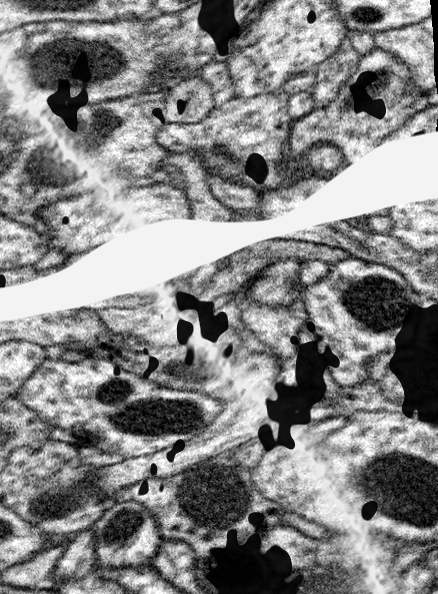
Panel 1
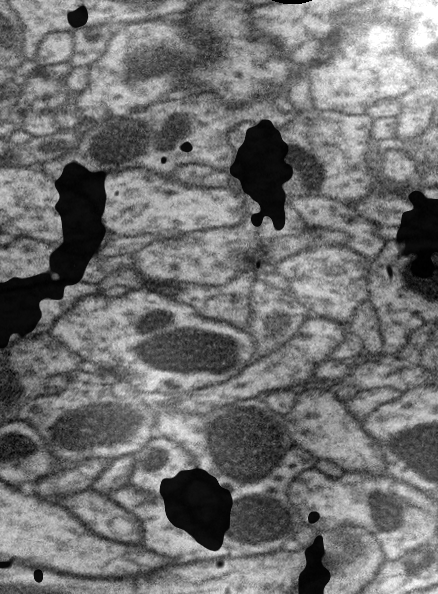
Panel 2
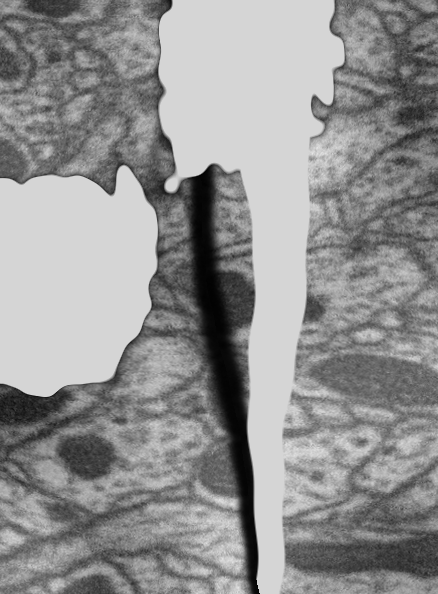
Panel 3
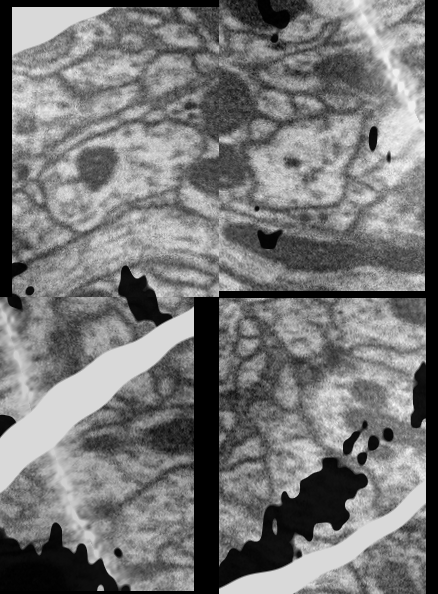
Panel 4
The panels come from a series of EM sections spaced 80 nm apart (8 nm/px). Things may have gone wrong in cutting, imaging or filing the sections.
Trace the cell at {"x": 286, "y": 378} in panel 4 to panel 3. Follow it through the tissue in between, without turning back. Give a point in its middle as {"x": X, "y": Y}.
{"x": 93, "y": 154}

